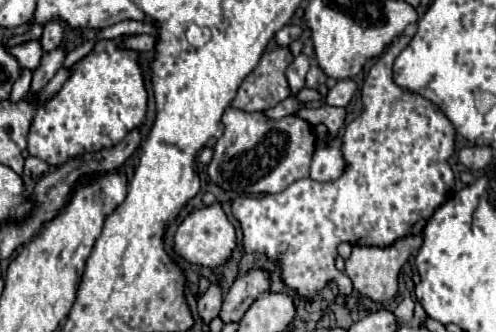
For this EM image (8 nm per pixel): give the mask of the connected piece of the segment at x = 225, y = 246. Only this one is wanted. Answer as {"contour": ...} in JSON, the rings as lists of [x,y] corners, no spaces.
{"contour":[[[219,204],[199,208],[199,210],[191,212],[189,216],[185,216],[183,222],[177,226],[175,238],[173,238],[173,250],[177,256],[181,256],[183,260],[187,260],[191,264],[209,266],[209,268],[223,264],[231,256],[233,248],[235,248],[235,228],[227,220],[227,216]]]}

